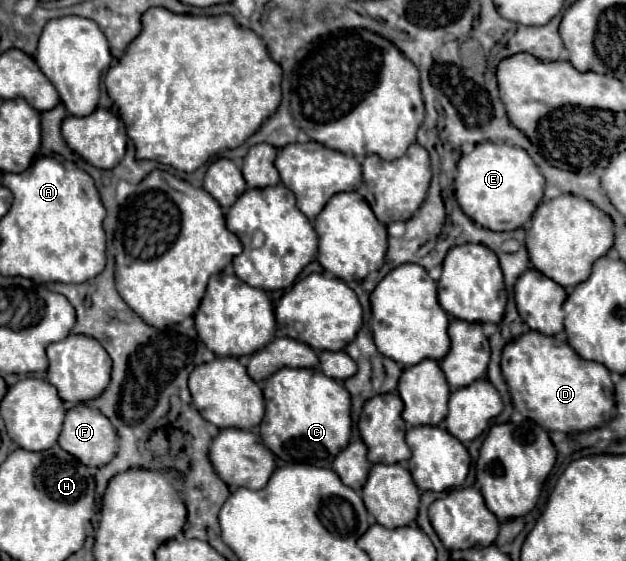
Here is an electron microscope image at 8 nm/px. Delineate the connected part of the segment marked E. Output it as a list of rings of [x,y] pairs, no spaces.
[[[480,142],[470,154],[462,154],[454,188],[456,200],[468,218],[488,230],[504,232],[516,230],[532,218],[542,200],[544,182],[542,172],[526,150],[504,142]]]

